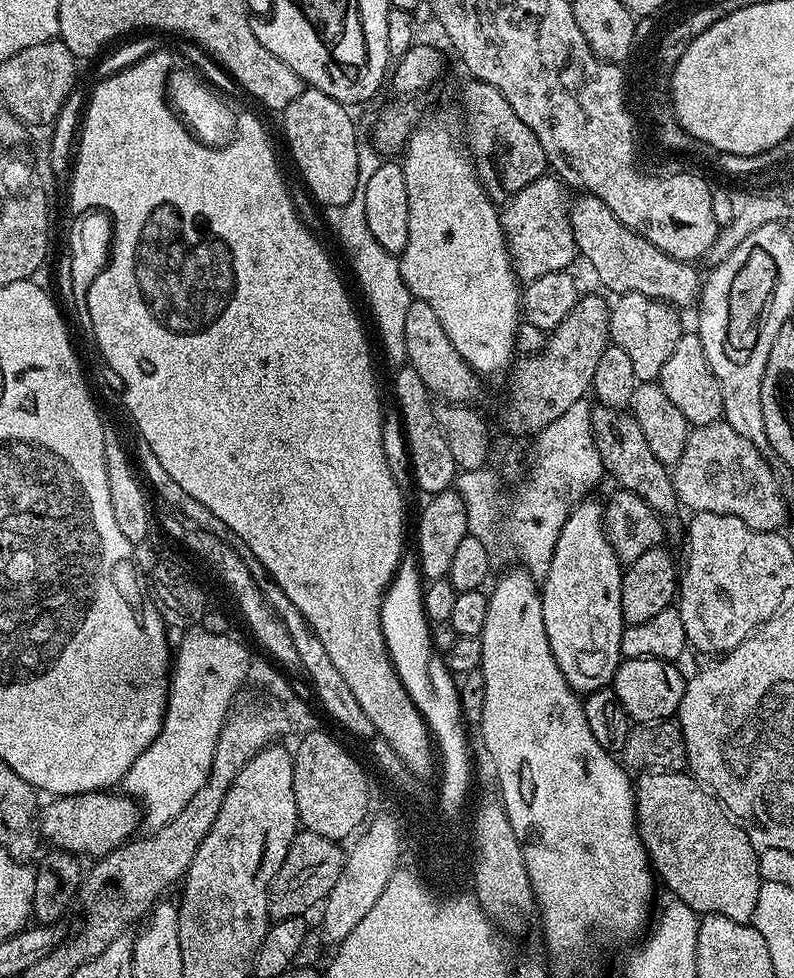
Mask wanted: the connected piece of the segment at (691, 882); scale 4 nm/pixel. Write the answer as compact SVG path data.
M687 771L682 772L640 772L635 777L634 787L636 789L636 829L640 831L640 841L644 843L644 849L648 851L648 859L655 875L659 877L669 888L671 895L675 899L682 901L686 906L690 906L697 914L711 914L722 918L734 918L734 922L749 923L754 914L754 906L758 906L758 890L762 883L760 867L758 866L758 854L748 837L747 827L741 826L730 815L727 808L696 779L695 776Z

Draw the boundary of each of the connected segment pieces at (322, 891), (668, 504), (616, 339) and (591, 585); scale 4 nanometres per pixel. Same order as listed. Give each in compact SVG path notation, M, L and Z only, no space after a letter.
M307 830L297 831L294 842L290 842L290 850L286 854L286 862L278 870L272 880L272 888L268 892L268 914L273 921L285 920L291 916L304 916L312 907L328 899L334 882L344 869L346 852L337 841L322 838L322 834L314 834Z
M593 407L592 433L594 446L598 446L598 458L602 458L602 466L609 477L617 480L619 487L626 492L638 494L646 506L659 512L661 517L669 518L678 509L676 491L672 485L672 473L654 454L650 446L646 446L646 437L642 434L642 426L632 417L631 411L619 408Z
M637 292L617 295L611 301L608 310L608 335L611 343L621 348L630 358L630 366L634 366L637 381L659 381L662 366L666 366L666 358L674 354L674 346L678 346L678 338L682 335L680 316L681 313L672 305L663 300L652 300Z
M585 498L580 500L570 510L570 514L566 518L566 526L562 526L562 534L558 534L558 546L554 546L554 558L550 562L550 570L542 577L542 587L540 588L542 618L546 622L546 638L550 642L550 650L554 654L554 662L558 662L558 670L562 670L566 682L577 694L587 694L611 685L613 678L616 676L616 667L620 665L622 659L620 643L626 627L622 618L622 578L624 577L622 562L616 557L614 546L608 541L608 535L604 532L604 504L601 501L598 502L592 499Z

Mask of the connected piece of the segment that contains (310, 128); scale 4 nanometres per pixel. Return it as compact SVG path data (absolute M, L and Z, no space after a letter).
M305 87L282 113L284 136L292 151L292 160L308 187L308 192L320 204L339 210L354 198L354 190L362 187L360 148L356 145L356 124L347 107L322 90Z

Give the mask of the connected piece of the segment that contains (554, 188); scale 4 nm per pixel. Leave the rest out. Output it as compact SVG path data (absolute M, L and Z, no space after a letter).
M545 174L530 182L530 186L518 190L518 194L514 194L503 205L500 214L502 230L504 237L508 239L508 253L512 256L512 267L515 268L516 275L521 281L527 282L534 278L542 278L542 274L554 274L571 269L572 259L577 259L574 230L570 226L568 217L570 204L567 199L564 201L563 191L565 192L565 189L555 175Z

